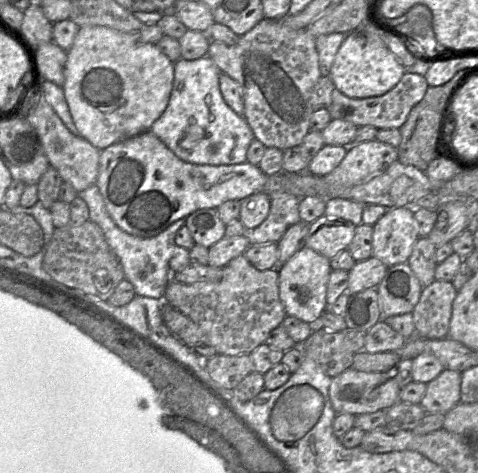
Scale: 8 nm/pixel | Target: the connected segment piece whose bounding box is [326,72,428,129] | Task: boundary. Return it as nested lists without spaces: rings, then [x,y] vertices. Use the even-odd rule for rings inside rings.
[[[405,72],[400,81],[382,96],[369,98],[350,98],[336,88],[332,93],[332,101],[328,111],[332,119],[349,121],[360,126],[373,126],[377,129],[399,129],[407,120],[411,109],[424,97],[428,84],[424,76]]]

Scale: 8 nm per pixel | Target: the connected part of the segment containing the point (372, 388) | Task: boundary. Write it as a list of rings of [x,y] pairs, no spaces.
[[[352,368],[331,379],[329,398],[337,414],[349,413],[354,416],[387,410],[399,401],[400,386],[394,371],[364,372]]]

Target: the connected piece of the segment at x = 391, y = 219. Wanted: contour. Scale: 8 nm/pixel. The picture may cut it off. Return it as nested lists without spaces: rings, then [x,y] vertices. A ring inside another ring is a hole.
[[[413,208],[387,209],[373,225],[372,256],[387,267],[407,263],[418,238]]]

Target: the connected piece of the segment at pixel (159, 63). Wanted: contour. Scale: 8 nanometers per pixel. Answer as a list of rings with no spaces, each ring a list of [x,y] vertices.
[[[87,25],[79,28],[67,51],[64,78],[62,89],[81,137],[103,150],[150,131],[168,105],[174,80],[174,63],[155,44],[138,41],[128,33],[106,26]]]

